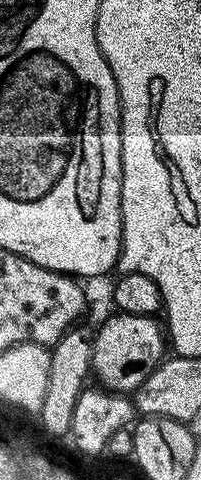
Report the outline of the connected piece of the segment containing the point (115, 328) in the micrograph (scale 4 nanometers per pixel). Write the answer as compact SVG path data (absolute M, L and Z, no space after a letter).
M120 312L113 315L92 335L93 355L90 360L91 374L98 378L104 389L126 396L132 395L151 376L151 372L166 357L167 334L157 323L156 317L131 316Z

